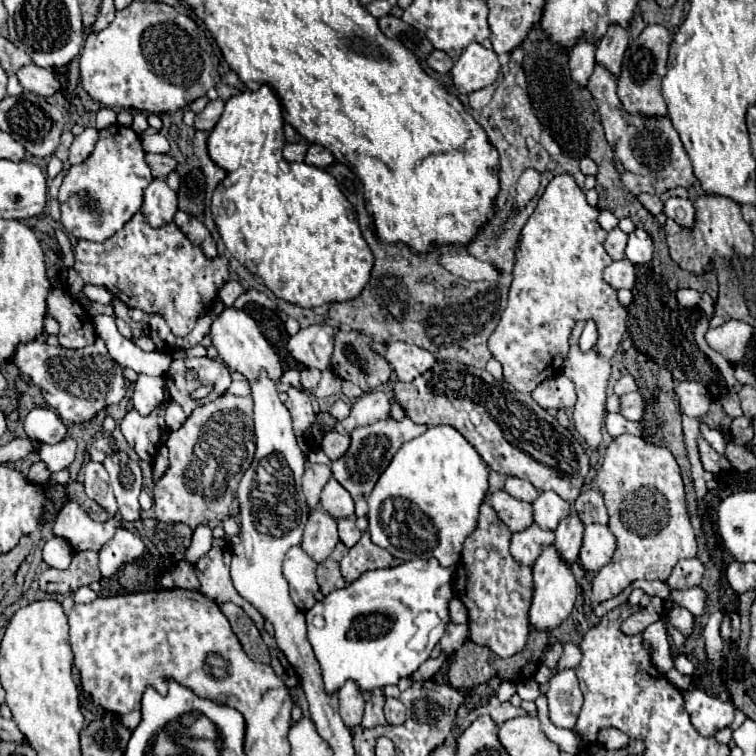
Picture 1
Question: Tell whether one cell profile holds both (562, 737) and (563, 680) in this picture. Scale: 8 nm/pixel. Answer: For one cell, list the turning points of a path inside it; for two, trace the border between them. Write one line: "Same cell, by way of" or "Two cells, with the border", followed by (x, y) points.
Two cells, with the border (544, 690), (547, 697), (549, 716), (552, 720), (552, 723), (554, 723), (556, 727), (573, 730)

